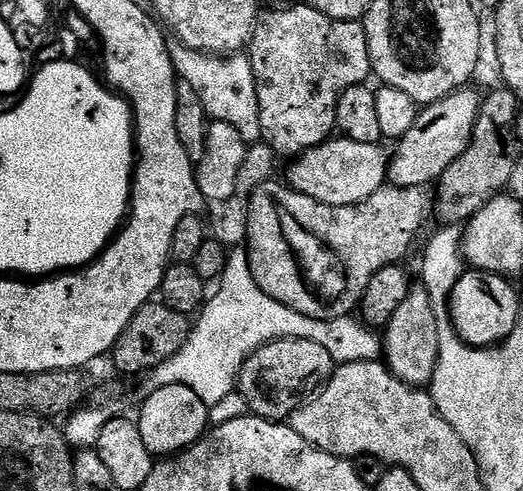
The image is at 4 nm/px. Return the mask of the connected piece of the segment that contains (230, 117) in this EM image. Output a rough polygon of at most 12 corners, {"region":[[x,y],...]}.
{"region":[[177,40],[175,74],[211,121],[261,141],[249,55],[212,55]]}

